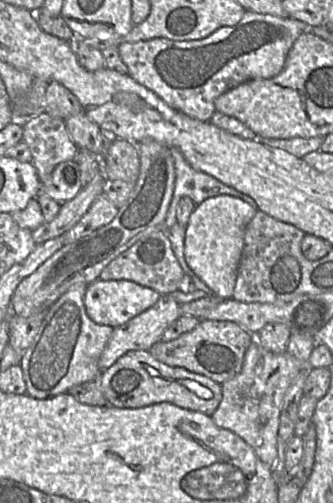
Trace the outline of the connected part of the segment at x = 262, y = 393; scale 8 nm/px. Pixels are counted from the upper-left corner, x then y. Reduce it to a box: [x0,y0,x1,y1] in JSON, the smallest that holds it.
[211,340,313,470]

